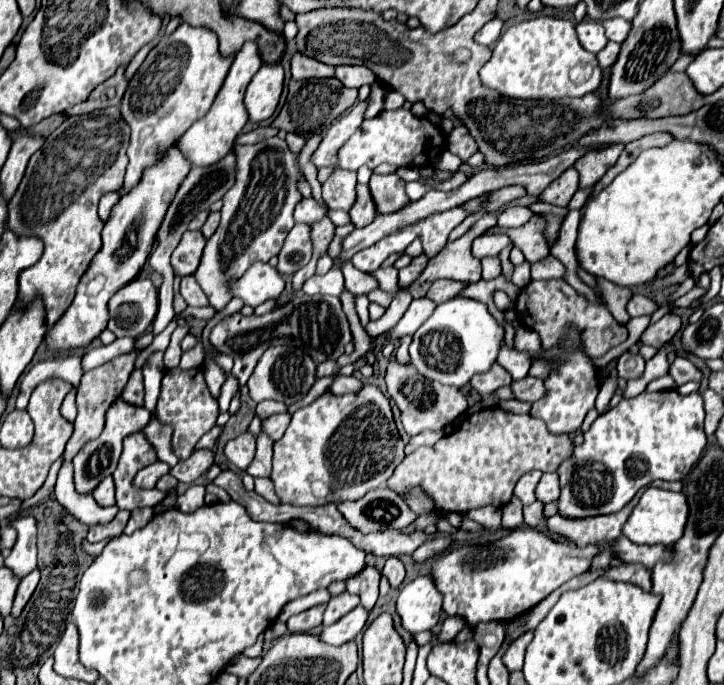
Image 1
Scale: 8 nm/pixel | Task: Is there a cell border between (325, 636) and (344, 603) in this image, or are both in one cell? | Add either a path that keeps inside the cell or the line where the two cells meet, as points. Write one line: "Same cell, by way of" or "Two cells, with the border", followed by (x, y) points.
Two cells, with the border (323, 626), (331, 626), (331, 624), (334, 624), (360, 605)

